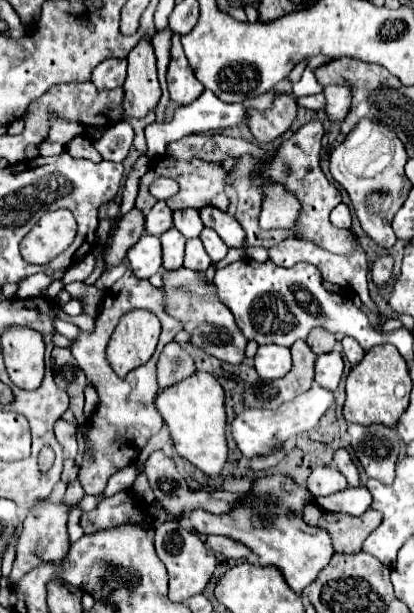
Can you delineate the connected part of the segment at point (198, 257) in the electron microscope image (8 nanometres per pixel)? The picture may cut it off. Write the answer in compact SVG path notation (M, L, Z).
M190 239L186 241L186 257L184 257L184 267L190 267L194 271L206 271L210 267L212 259L206 255L206 249L202 247L202 241Z

